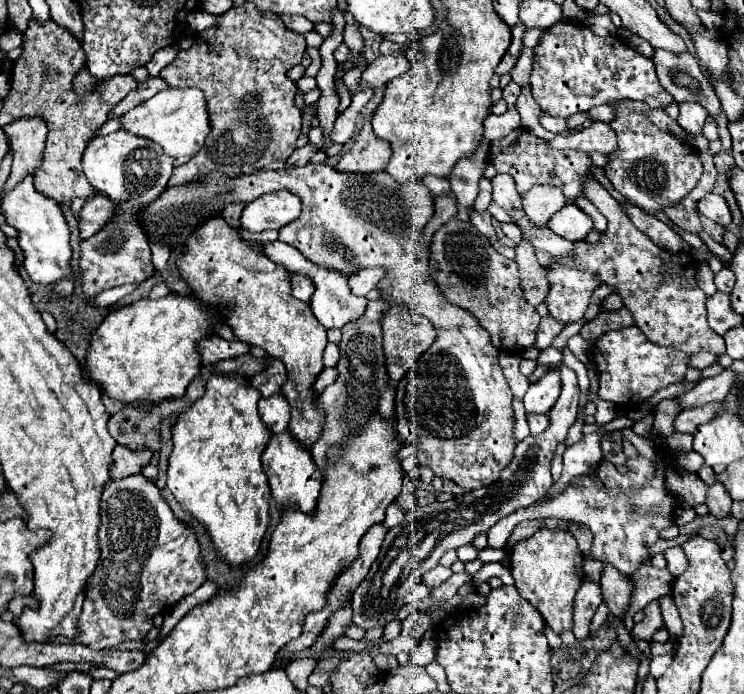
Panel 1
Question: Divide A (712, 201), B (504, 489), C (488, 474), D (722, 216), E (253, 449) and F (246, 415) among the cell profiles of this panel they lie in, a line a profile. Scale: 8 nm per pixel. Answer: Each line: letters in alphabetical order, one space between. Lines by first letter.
A D
B
C
E F

